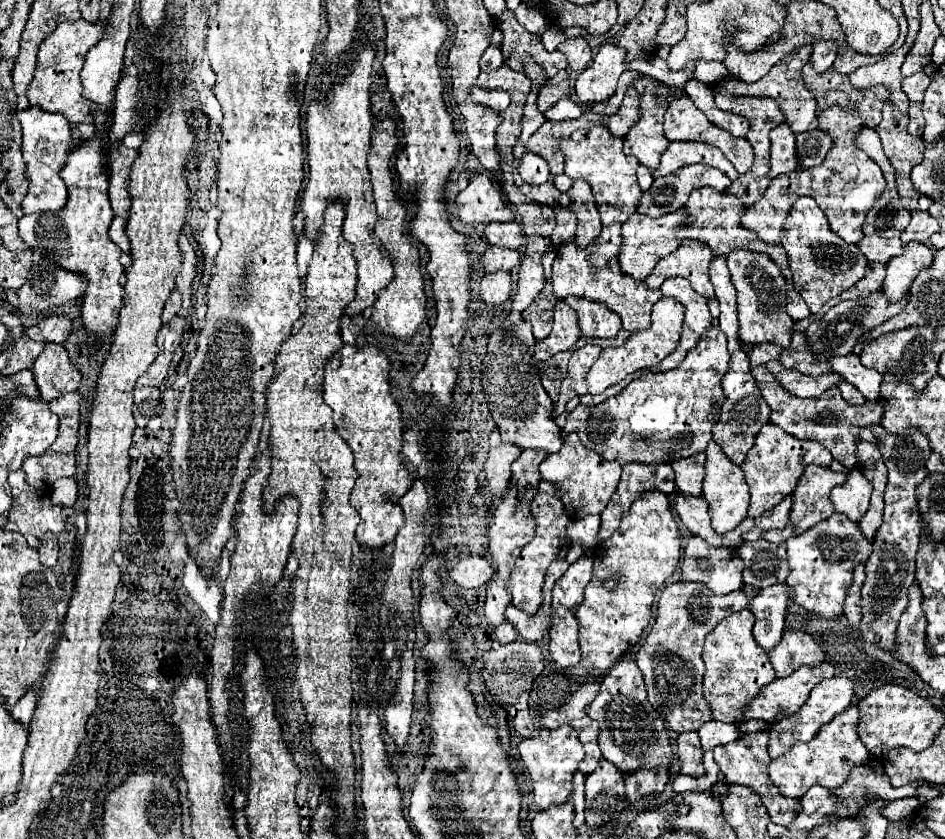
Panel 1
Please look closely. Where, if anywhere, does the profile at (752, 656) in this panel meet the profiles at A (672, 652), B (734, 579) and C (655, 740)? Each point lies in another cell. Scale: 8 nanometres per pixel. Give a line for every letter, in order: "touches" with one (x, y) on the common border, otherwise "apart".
A: touches (703, 661)
B: apart
C: apart

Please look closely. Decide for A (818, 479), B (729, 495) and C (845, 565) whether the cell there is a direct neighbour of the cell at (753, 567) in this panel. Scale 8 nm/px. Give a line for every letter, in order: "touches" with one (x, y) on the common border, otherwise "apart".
A: touches (771, 541)
B: apart
C: touches (787, 562)

